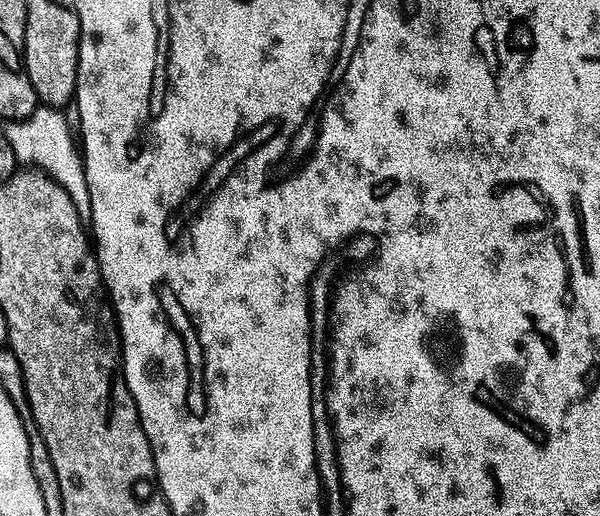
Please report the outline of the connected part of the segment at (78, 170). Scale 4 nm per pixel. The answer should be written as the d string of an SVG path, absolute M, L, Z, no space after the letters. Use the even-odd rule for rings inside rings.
M37 106L34 114L30 114L30 118L9 123L6 133L19 163L31 166L54 182L58 182L58 186L62 186L62 190L70 194L70 202L74 202L74 210L78 210L78 218L85 222L91 221L90 190L84 173L82 152L67 115L59 108Z

